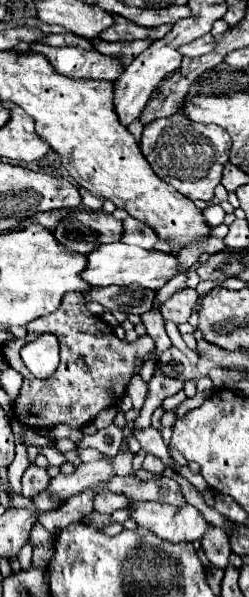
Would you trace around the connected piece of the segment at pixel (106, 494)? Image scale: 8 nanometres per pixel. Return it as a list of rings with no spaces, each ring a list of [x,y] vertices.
[[[98,488],[98,492],[94,492],[94,510],[102,512],[102,514],[112,514],[120,508],[126,508],[128,500],[122,494],[112,494],[108,488]]]

